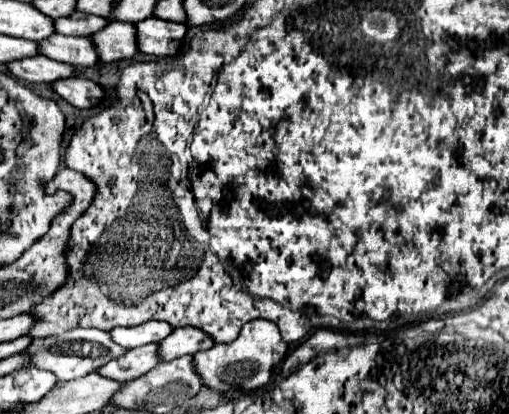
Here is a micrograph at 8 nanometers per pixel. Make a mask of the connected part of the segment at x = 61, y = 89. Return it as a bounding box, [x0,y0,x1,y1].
[53,77,103,109]

